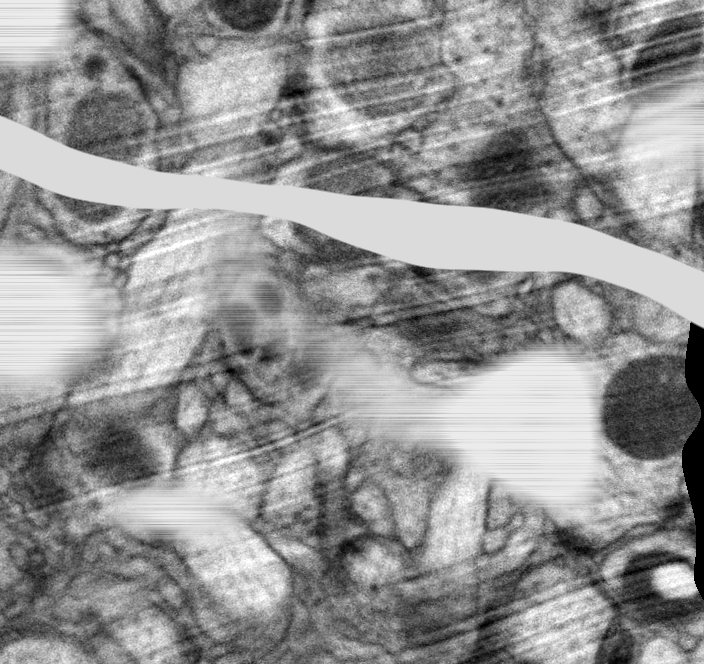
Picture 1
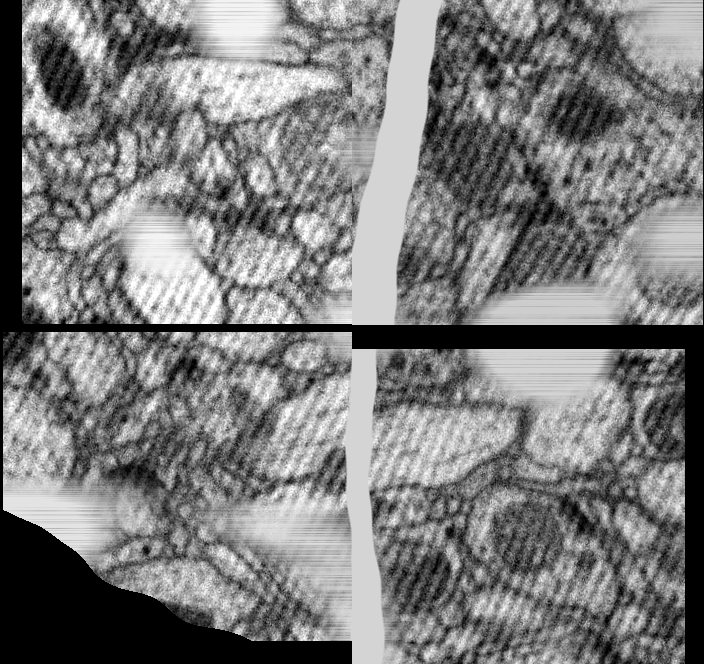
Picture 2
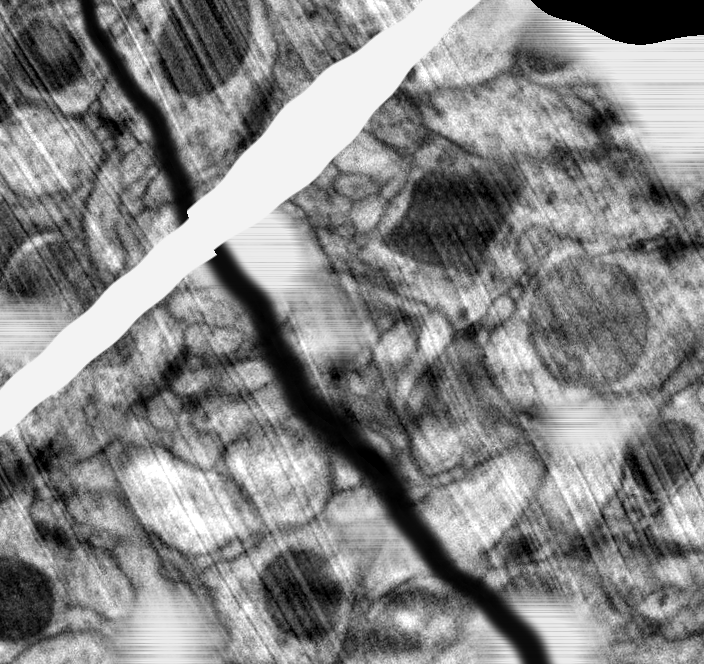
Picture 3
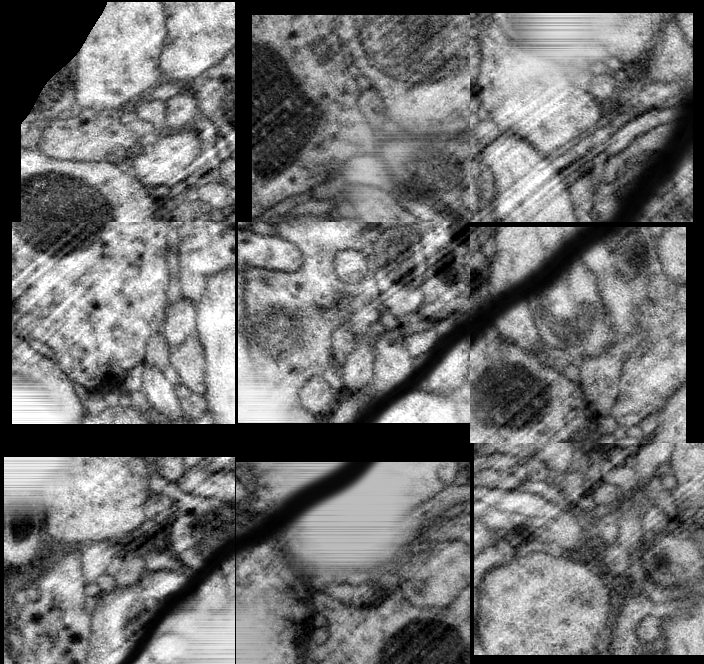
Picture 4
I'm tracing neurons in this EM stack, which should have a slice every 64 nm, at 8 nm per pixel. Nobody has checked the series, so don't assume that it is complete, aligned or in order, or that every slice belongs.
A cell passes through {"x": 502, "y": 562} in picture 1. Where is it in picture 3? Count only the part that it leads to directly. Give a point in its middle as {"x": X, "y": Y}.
{"x": 135, "y": 163}

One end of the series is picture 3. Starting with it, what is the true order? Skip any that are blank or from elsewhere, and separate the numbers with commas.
3, 4, 1, 2

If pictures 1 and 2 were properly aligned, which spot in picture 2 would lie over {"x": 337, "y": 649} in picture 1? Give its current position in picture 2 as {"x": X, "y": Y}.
{"x": 124, "y": 184}

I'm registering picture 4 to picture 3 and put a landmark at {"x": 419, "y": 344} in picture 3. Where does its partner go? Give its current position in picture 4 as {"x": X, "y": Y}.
{"x": 375, "y": 185}

